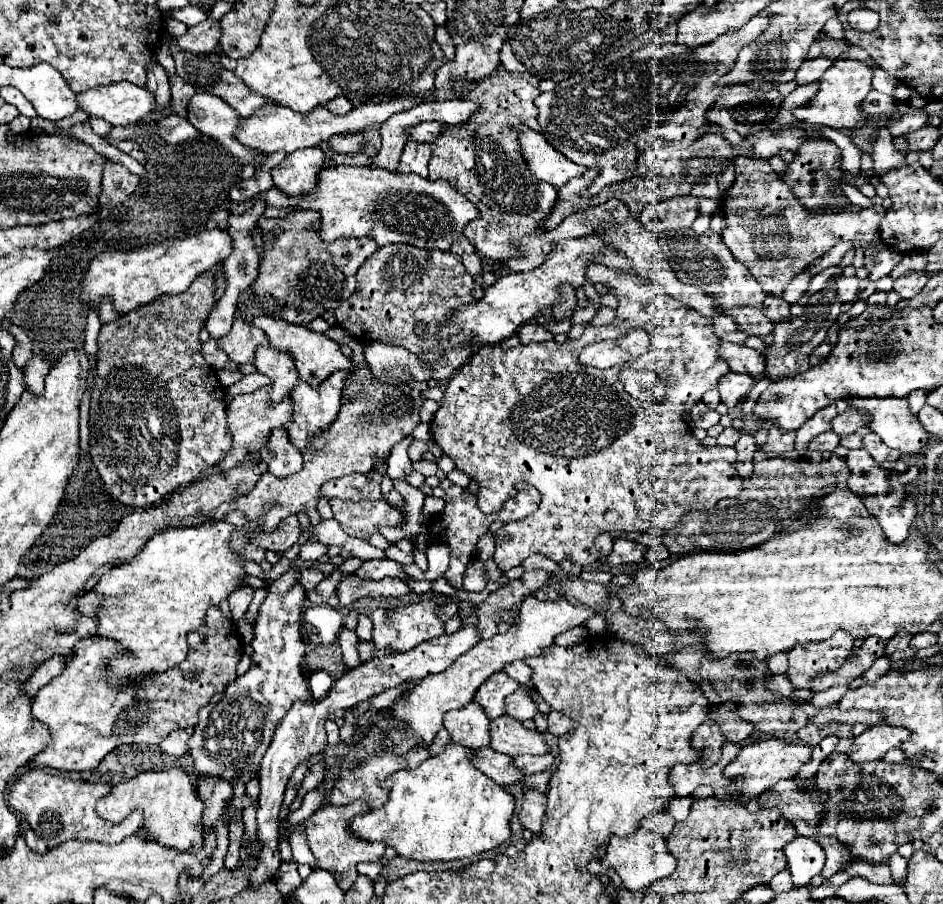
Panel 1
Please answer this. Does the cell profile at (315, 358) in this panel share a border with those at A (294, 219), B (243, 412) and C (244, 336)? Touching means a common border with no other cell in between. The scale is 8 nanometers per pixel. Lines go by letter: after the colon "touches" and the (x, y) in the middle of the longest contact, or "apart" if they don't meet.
A: touches (293, 322)
B: apart
C: touches (259, 329)

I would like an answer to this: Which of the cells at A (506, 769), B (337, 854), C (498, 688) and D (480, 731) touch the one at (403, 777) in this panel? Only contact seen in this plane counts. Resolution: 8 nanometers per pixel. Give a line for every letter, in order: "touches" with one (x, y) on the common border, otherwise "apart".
A: touches (482, 771)
B: touches (361, 838)
C: apart
D: touches (461, 745)

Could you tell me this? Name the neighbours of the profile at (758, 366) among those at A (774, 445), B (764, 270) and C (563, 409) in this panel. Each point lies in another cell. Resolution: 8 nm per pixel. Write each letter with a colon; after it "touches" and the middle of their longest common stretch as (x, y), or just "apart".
A: apart
B: apart
C: touches (722, 357)

